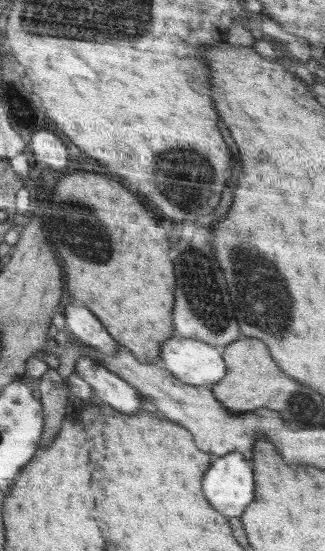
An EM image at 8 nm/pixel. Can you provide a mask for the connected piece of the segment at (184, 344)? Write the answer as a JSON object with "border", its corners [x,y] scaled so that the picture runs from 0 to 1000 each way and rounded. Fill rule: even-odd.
{"border":[[[523,613],[492,630],[492,662],[520,672],[566,697],[591,701],[640,699],[671,693],[695,679],[695,659],[683,652],[683,635],[597,613]]]}

